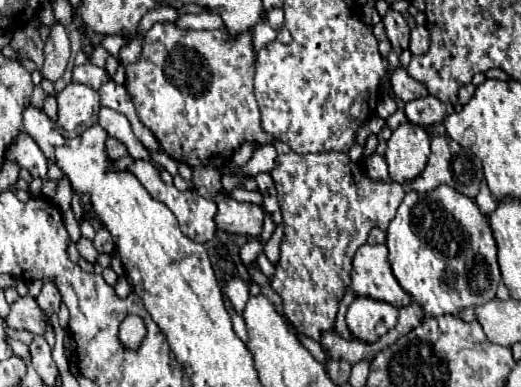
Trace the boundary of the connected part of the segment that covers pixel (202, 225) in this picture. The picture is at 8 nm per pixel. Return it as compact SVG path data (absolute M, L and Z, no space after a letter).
M136 160L132 166L128 166L128 170L136 174L136 178L144 184L144 188L146 188L156 200L164 202L164 204L174 212L174 216L176 216L178 222L180 222L180 230L182 230L188 238L192 238L192 240L196 240L196 242L202 242L202 244L208 242L210 238L214 238L214 234L216 234L216 222L214 222L216 204L214 204L212 200L202 198L202 196L198 196L198 194L192 192L192 190L180 192L180 190L176 190L176 186L164 184L162 178L160 178L160 174L158 174L158 170L156 170L150 162L146 162L146 160Z

